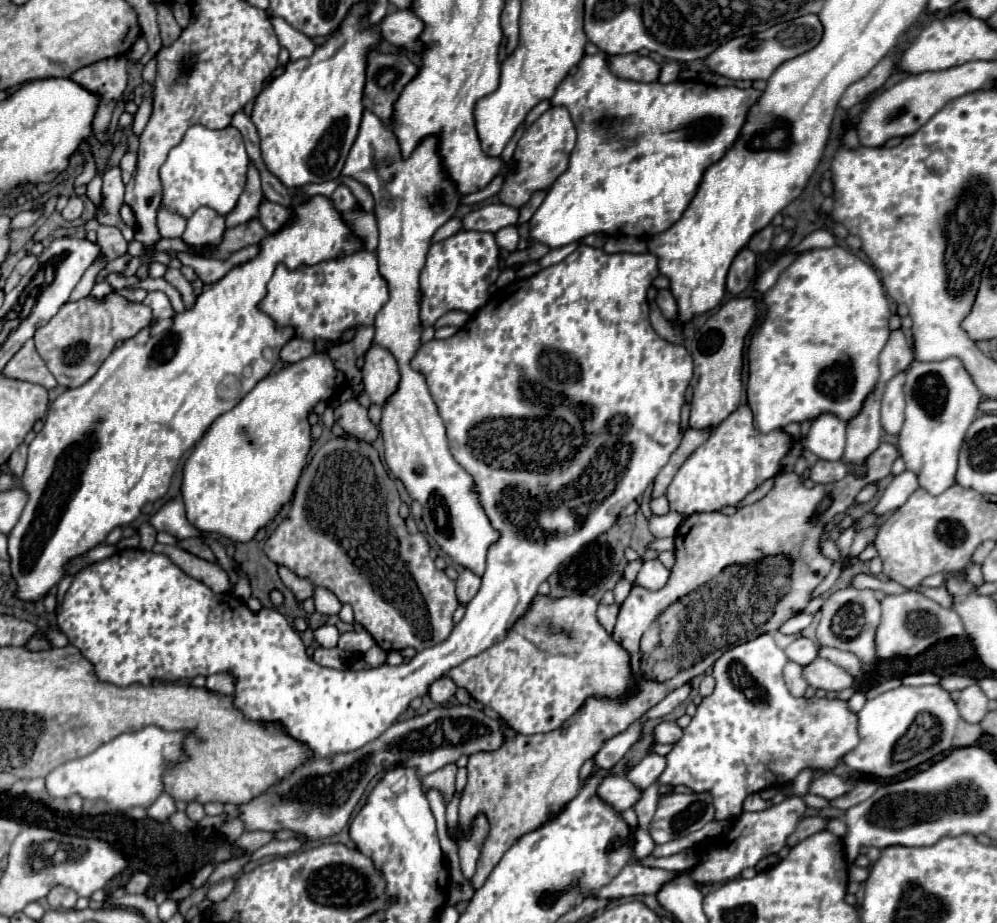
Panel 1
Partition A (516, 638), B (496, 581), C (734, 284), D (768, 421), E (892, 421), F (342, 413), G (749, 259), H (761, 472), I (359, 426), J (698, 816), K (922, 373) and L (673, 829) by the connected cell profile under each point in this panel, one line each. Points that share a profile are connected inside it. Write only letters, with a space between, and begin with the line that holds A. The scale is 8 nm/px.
A
B
C G
D
E
F I
H
J L
K

